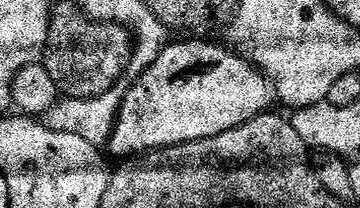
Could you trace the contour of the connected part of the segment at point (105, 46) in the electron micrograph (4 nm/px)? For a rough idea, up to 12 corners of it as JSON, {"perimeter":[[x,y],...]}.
{"perimeter":[[51,19],[44,63],[59,93],[94,100],[132,62],[112,23]]}

